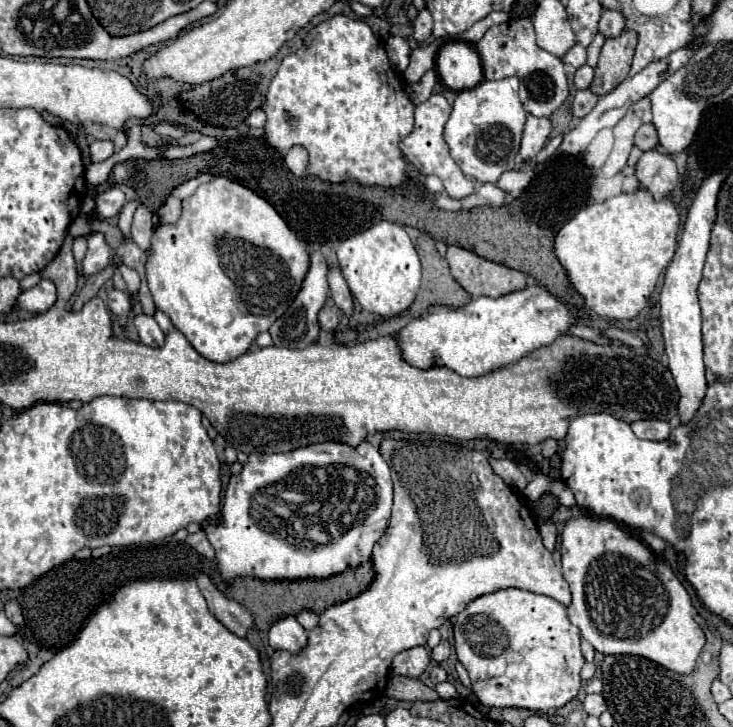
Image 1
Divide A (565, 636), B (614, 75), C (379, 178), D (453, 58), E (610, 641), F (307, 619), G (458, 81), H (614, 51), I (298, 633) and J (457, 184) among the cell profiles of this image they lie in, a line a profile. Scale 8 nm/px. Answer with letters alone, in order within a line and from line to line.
A
B H
C
D G
E
F
I
J

